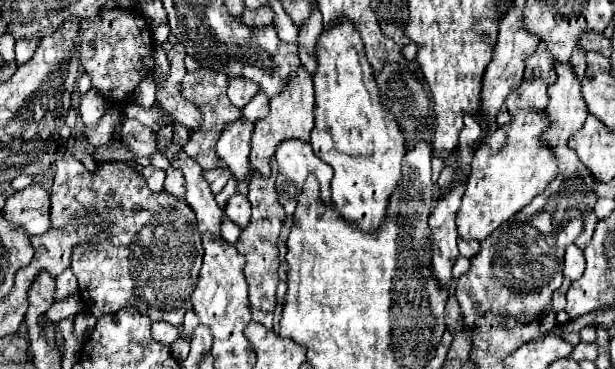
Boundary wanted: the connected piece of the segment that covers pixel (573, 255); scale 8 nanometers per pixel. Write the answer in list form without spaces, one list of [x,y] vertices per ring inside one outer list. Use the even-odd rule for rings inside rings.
[[[568,245],[566,255],[564,255],[564,277],[576,281],[582,277],[582,273],[584,273],[582,249],[578,249],[576,245]]]

